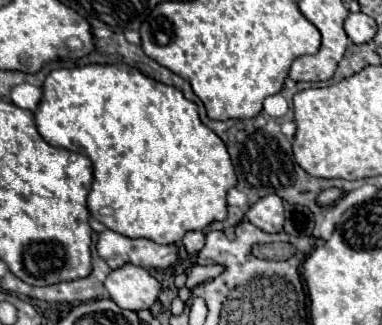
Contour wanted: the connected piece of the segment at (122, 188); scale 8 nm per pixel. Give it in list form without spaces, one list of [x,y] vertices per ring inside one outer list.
[[[85,64],[79,68],[57,68],[57,70],[47,74],[45,84],[43,84],[43,98],[33,114],[35,114],[35,124],[37,124],[39,134],[51,146],[67,148],[71,152],[81,152],[87,158],[91,158],[95,176],[93,176],[91,192],[87,196],[87,208],[89,208],[91,216],[101,224],[105,224],[109,230],[119,232],[119,234],[129,236],[129,238],[147,238],[147,240],[153,240],[157,244],[175,244],[175,242],[181,242],[181,238],[189,230],[203,230],[205,226],[209,226],[215,220],[225,220],[225,216],[227,216],[227,198],[225,196],[227,196],[227,190],[237,184],[233,164],[229,160],[229,154],[227,154],[223,140],[199,120],[197,104],[187,100],[181,90],[167,86],[167,84],[161,84],[157,80],[151,80],[129,64]]]

